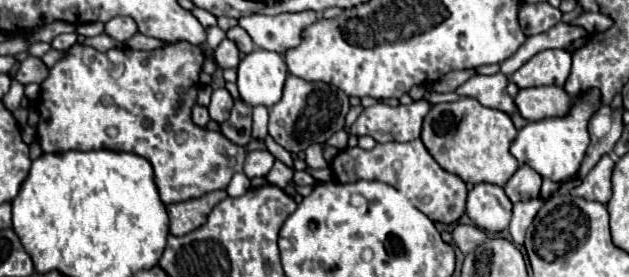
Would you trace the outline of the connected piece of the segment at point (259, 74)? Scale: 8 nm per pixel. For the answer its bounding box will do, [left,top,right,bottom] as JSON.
[237,48,287,106]

